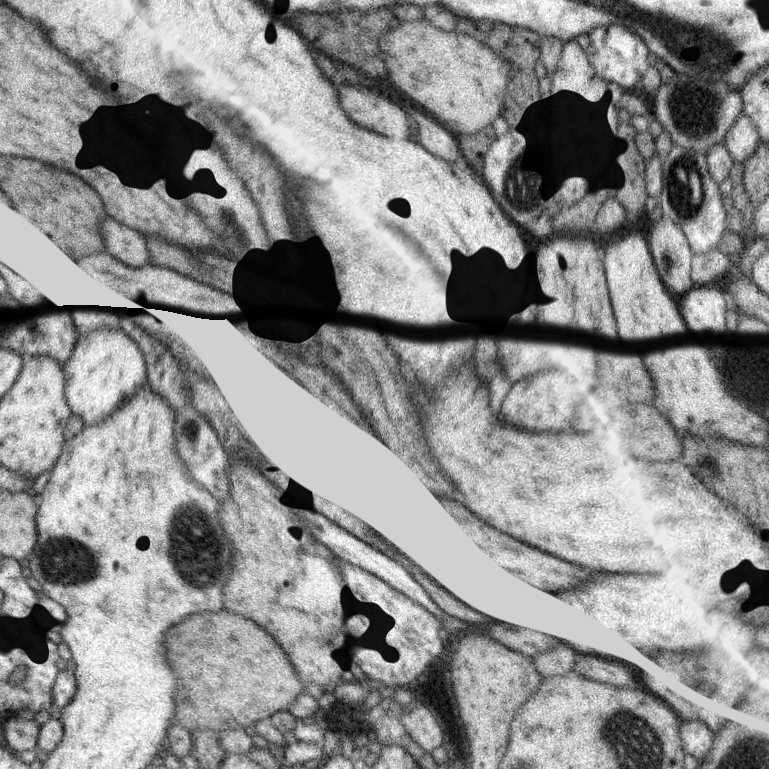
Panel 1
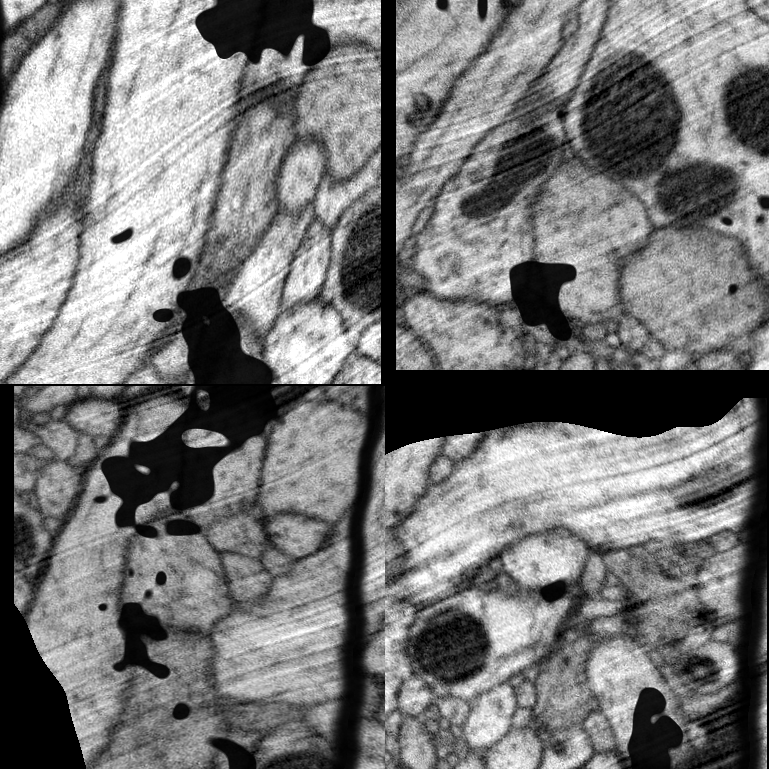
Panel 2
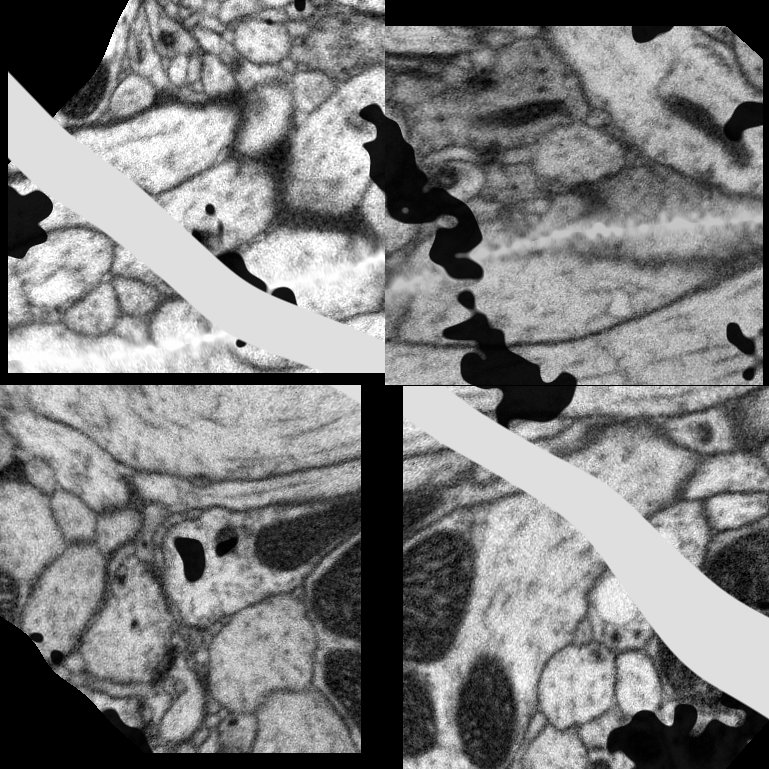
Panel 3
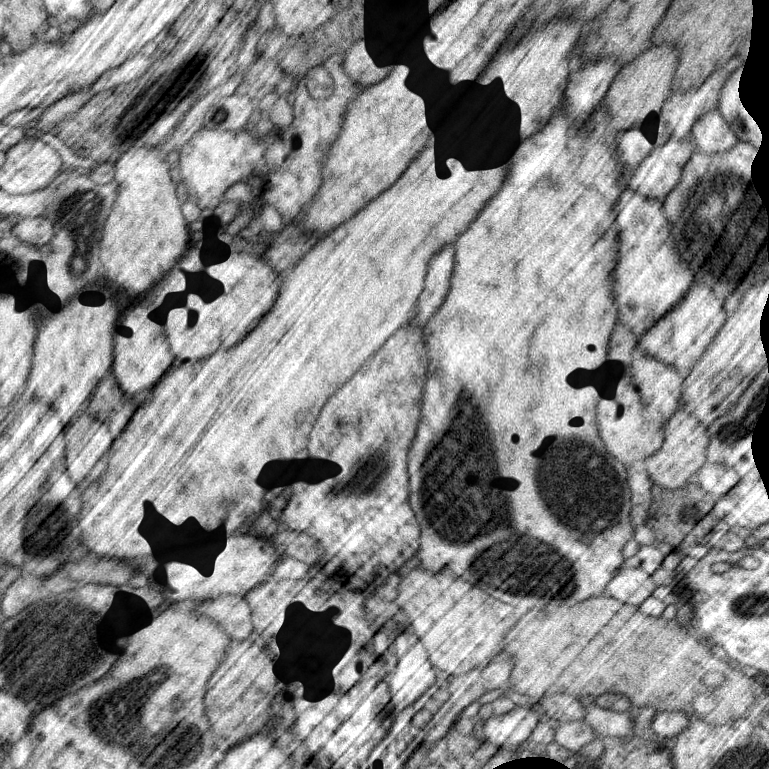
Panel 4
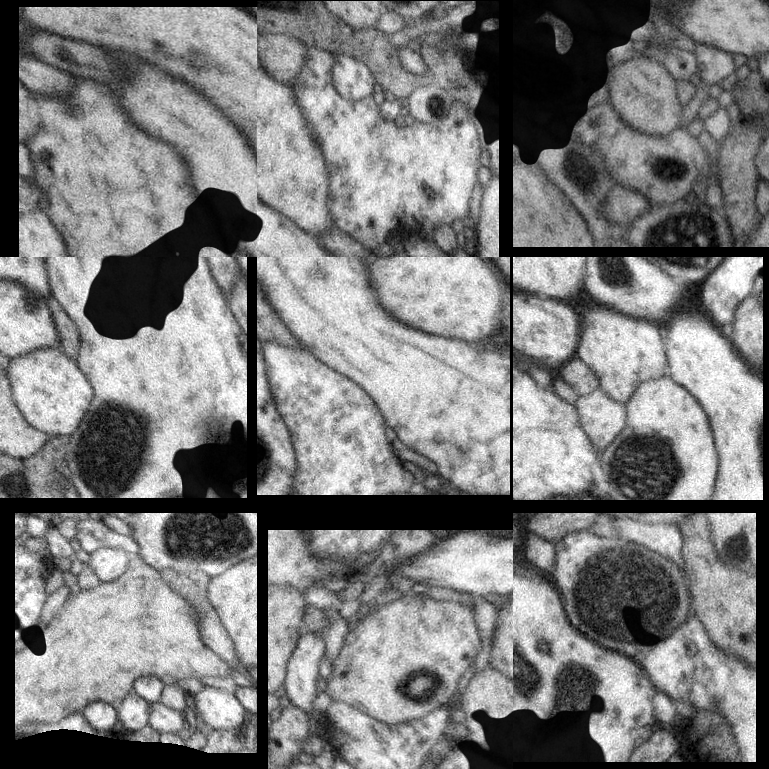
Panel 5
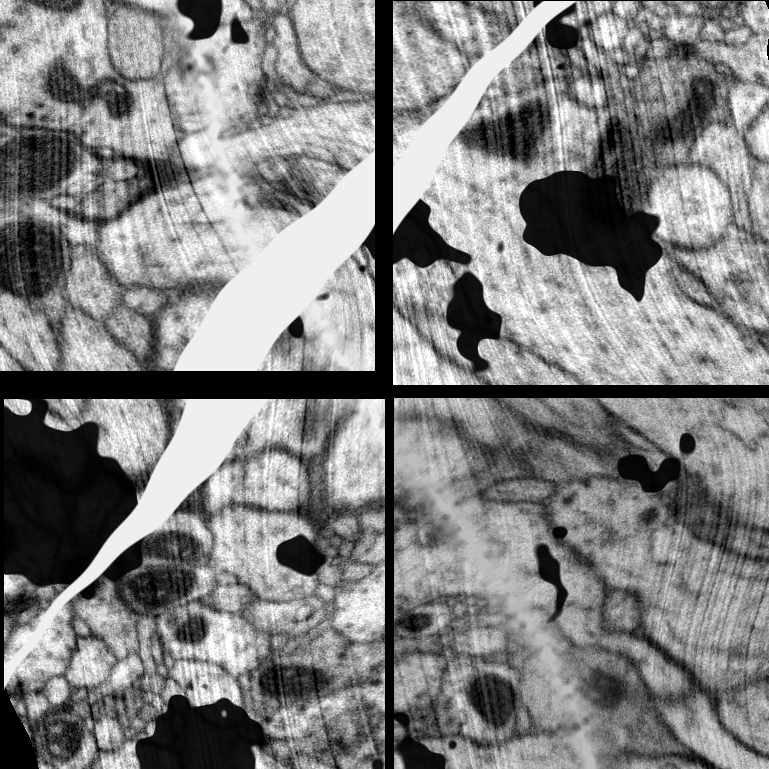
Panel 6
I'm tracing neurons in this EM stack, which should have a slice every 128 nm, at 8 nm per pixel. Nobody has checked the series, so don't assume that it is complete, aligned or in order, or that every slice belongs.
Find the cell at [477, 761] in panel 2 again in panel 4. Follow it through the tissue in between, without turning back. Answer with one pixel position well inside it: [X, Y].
[57, 112]

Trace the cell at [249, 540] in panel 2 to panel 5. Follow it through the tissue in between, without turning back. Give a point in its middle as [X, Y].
[577, 375]

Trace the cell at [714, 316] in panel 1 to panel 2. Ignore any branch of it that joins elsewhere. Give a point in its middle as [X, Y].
[94, 416]

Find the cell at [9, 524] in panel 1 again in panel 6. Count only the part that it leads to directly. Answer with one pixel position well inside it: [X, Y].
[724, 147]

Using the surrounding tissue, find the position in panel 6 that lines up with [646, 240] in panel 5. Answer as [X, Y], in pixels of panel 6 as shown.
[178, 583]

